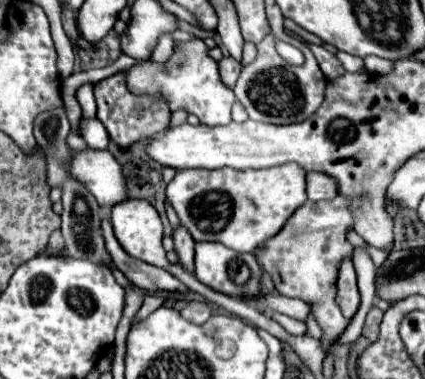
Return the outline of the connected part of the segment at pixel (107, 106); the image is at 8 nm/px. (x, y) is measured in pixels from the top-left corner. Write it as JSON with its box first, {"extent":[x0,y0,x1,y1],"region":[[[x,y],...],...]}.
{"extent":[95,75,169,147],"region":[[[111,75],[95,85],[95,99],[97,99],[97,117],[105,125],[109,137],[117,145],[131,147],[137,141],[151,139],[153,135],[161,133],[169,125],[169,111],[157,103],[157,99],[133,99],[129,91],[125,91],[125,81],[121,75]]]}

